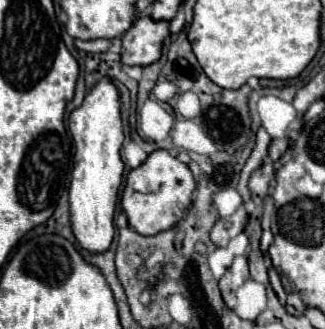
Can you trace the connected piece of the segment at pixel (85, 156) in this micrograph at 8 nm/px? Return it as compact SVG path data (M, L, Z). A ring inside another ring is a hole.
M103 77L97 85L93 85L83 103L71 111L68 125L75 149L73 177L69 187L73 233L83 249L91 253L101 253L107 251L113 241L113 213L123 177L123 161L119 153L123 145L121 101L119 89L109 77Z

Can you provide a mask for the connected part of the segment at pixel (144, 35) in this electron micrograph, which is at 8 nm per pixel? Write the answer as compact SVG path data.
M139 17L133 27L121 37L121 61L125 65L147 67L161 57L163 41L169 35L167 21L153 21L151 17Z

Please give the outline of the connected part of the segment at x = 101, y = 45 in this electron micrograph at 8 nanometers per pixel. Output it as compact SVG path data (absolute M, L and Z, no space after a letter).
M93 39L93 41L75 41L77 49L81 51L87 51L87 53L103 53L103 51L109 51L111 47L111 41L109 39Z

